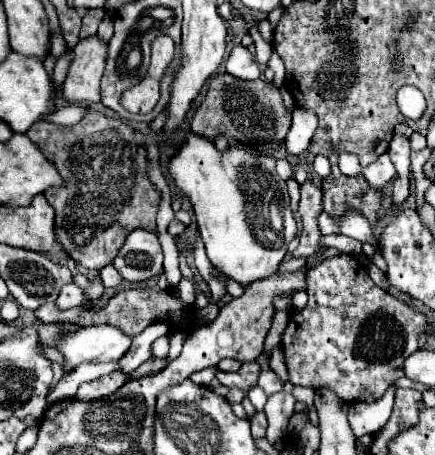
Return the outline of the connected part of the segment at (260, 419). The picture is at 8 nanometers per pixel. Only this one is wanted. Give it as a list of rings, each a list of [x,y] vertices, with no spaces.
[[[255,413],[255,417],[251,419],[251,433],[255,439],[259,437],[265,437],[265,431],[267,431],[267,419],[265,419],[265,413]]]

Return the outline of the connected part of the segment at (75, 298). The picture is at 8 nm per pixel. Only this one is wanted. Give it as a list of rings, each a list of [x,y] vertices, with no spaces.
[[[69,283],[65,285],[61,291],[59,291],[59,297],[55,301],[57,309],[65,311],[65,309],[73,309],[73,307],[79,307],[83,301],[83,289],[79,289],[77,285]]]

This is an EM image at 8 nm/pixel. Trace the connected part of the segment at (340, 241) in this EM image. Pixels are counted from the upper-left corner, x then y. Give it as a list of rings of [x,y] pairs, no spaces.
[[[333,234],[326,235],[321,238],[320,246],[322,248],[336,248],[346,253],[361,253],[363,244],[355,239],[351,239],[345,235]]]

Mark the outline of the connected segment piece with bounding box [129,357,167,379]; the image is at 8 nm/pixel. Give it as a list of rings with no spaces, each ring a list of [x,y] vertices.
[[[151,357],[147,363],[143,363],[141,367],[137,367],[129,377],[133,379],[139,379],[139,377],[145,377],[145,375],[155,375],[155,373],[159,373],[159,369],[163,369],[167,363],[165,363],[165,359],[157,359],[157,357]]]

